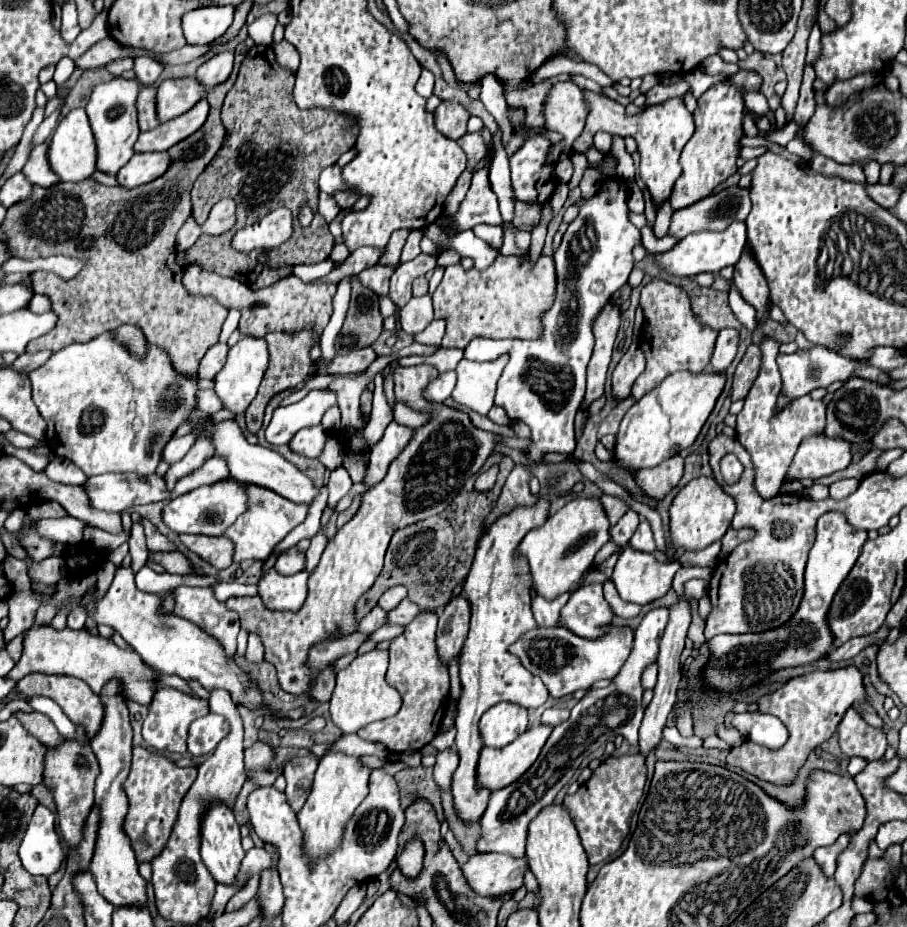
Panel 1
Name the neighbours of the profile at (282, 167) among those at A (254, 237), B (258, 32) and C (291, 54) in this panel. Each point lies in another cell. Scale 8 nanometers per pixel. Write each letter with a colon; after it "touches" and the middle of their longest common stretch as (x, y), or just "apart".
A: touches (265, 215)
B: touches (263, 45)
C: touches (279, 63)

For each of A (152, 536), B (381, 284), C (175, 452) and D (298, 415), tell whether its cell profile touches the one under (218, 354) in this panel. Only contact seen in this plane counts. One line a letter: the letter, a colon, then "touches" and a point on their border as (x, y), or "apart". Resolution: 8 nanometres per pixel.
A: apart
B: apart
C: apart
D: apart

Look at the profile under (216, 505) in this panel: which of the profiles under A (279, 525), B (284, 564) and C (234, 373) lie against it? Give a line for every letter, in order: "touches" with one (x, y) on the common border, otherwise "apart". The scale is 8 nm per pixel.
A: touches (243, 512)
B: apart
C: apart

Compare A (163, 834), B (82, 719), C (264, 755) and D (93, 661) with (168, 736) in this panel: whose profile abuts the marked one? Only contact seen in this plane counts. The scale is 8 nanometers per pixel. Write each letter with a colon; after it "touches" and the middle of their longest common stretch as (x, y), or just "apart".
A: touches (156, 750)
B: apart
C: apart
D: touches (153, 696)

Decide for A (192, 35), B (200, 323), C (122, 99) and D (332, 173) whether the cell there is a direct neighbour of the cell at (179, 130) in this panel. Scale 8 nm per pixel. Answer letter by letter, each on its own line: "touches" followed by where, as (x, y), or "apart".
A: apart
B: touches (198, 129)
C: touches (135, 142)
D: apart

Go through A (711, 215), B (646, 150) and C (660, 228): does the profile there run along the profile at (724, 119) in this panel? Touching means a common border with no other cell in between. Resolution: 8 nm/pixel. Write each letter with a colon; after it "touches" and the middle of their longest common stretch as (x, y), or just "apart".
A: touches (693, 203)
B: touches (680, 157)
C: touches (671, 206)

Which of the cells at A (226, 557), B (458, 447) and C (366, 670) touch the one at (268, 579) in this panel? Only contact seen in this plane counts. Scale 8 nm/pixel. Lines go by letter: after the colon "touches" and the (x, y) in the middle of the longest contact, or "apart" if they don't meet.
A: apart
B: touches (286, 610)
C: apart

